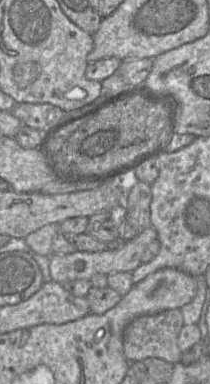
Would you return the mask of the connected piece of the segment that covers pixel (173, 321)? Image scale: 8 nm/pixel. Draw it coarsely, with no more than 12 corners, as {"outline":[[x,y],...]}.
{"outline":[[180,309],[142,315],[123,333],[129,362],[180,362]]}

